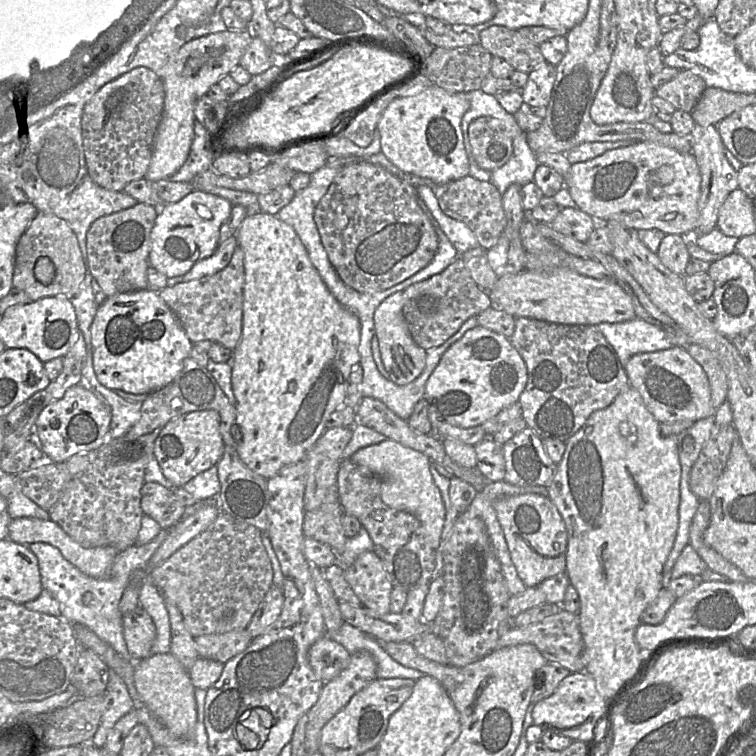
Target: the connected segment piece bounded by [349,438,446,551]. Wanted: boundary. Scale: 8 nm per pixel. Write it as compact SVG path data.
M386 438L380 443L358 449L349 459L381 479L380 494L383 503L413 514L422 525L427 543L434 550L439 550L446 511L440 490L431 475L430 458L420 451Z

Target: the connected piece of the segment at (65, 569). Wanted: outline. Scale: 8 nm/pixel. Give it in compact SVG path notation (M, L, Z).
M162 530L148 544L133 545L119 552L114 560L110 576L105 579L92 578L82 573L66 560L56 547L48 543L35 542L28 544L28 547L37 558L42 588L50 592L58 601L61 618L71 624L82 624L88 627L120 656L131 659L123 635L119 603L124 590L131 583L131 577L138 571L145 570L150 557L166 539L167 534L168 530Z

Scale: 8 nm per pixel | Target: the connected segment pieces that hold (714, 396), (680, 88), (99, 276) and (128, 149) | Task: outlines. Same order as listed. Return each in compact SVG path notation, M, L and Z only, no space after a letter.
M690 344L685 350L706 373L711 392L711 404L717 410L727 401L728 391L727 377L721 364L711 351L698 344Z
M680 70L672 80L656 90L656 96L671 103L676 110L691 112L706 87L699 75L691 70Z
M137 202L130 208L96 219L88 229L88 267L107 297L147 288L150 233L159 209Z
M138 67L104 85L86 104L81 119L82 142L87 171L94 183L110 191L123 191L131 181L145 178L164 98L158 75Z

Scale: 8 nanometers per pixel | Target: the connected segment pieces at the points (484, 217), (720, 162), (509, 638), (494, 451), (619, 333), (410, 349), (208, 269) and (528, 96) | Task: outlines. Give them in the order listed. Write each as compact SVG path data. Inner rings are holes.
M468 175L445 184L434 184L432 190L441 210L449 217L466 224L475 234L479 245L488 250L493 247L506 225L502 195L490 182Z
M695 124L689 134L693 140L692 152L697 160L701 173L701 196L698 202L699 219L696 234L708 234L717 227L719 211L728 195L739 188L738 172L725 156L725 145L718 133L716 125L701 126Z
M560 608L560 610L543 621L527 627L512 627L498 641L497 648L508 646L532 644L548 662L558 663L571 673L584 671L583 650L584 644L580 631L579 617Z
M486 438L474 445L474 448L476 469L488 482L502 481L506 472L502 446L492 438Z
M637 317L621 323L603 322L597 328L614 349L623 368L636 354L673 347L663 330Z
M403 291L395 292L383 300L374 312L373 320L381 359L389 379L397 385L411 383L425 368L426 350L419 347L409 333L403 316Z
M235 236L221 243L215 252L208 258L197 262L182 278L183 282L189 282L205 276L210 276L223 270L230 262L232 255L238 246Z
M544 62L528 74L528 80L521 90L523 102L529 106L546 107L549 103L556 79L555 66Z

